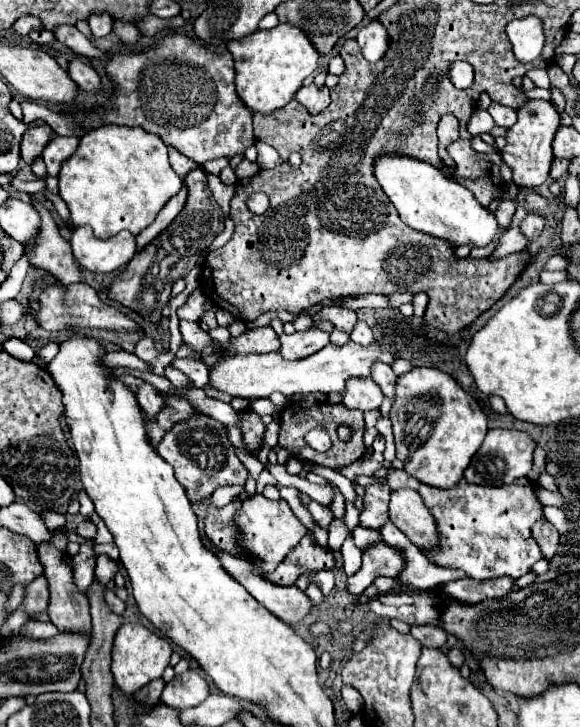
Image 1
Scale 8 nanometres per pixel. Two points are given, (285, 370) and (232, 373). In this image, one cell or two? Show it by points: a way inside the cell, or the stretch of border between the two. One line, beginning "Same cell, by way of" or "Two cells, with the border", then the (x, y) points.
Same cell, by way of (258, 375)

